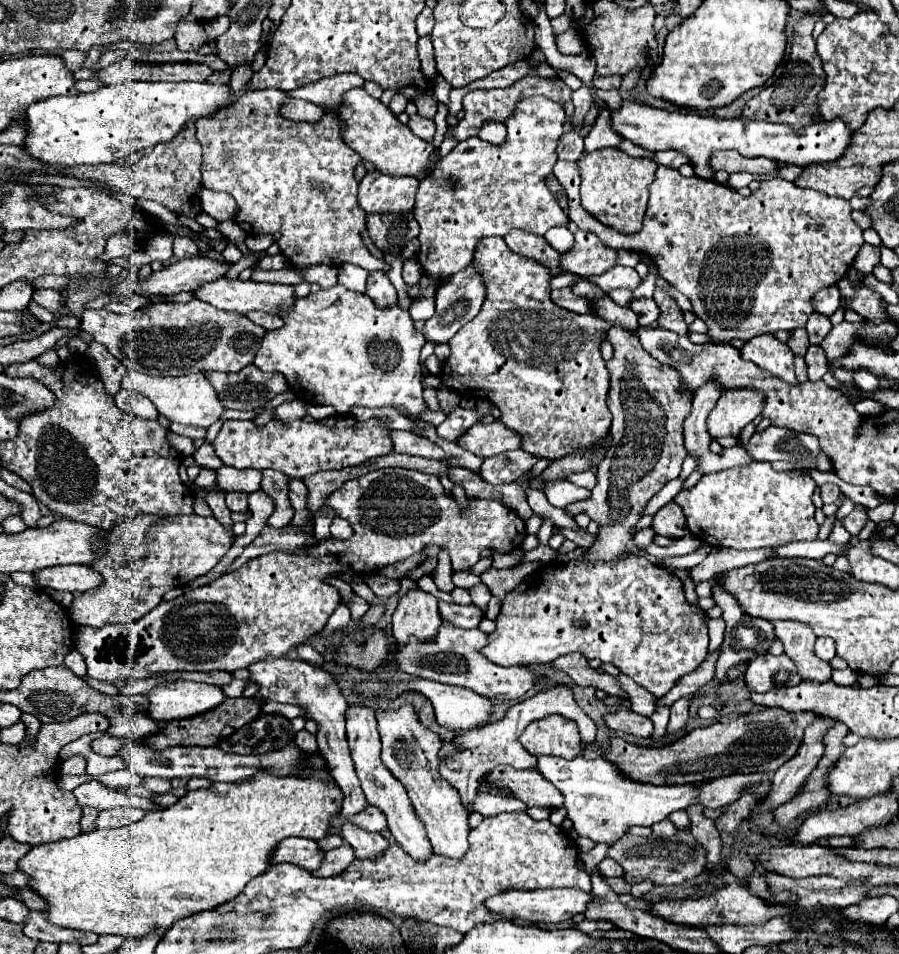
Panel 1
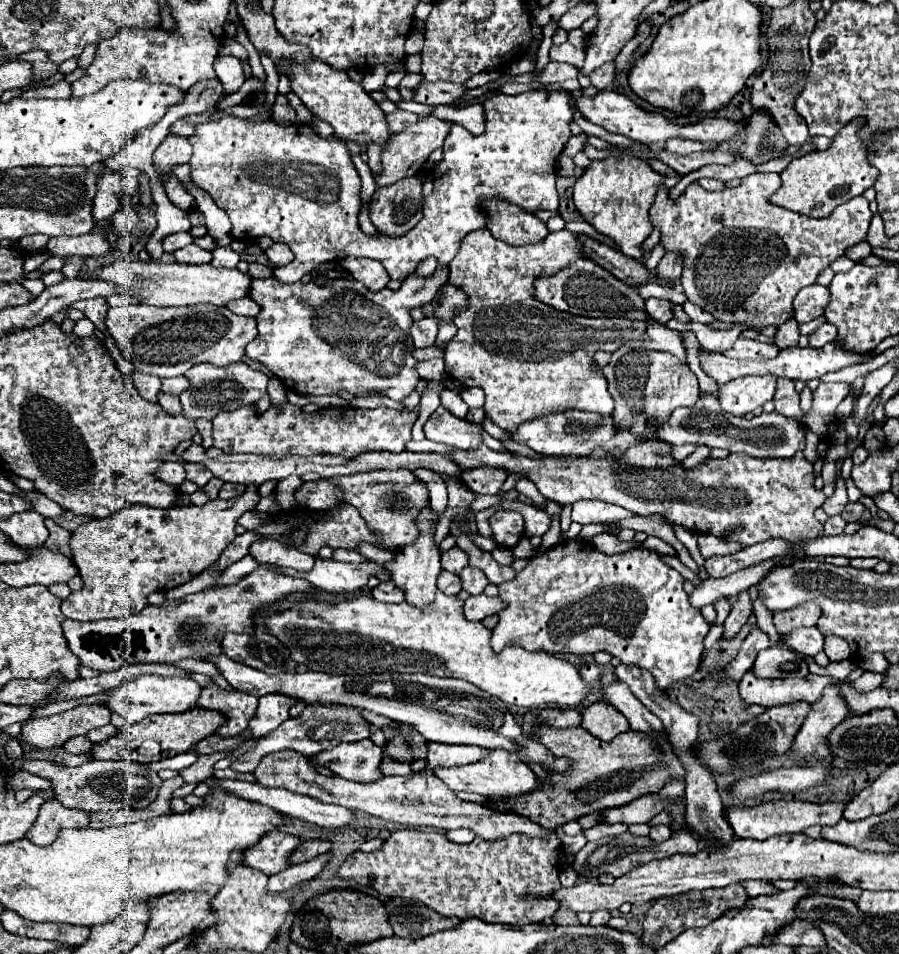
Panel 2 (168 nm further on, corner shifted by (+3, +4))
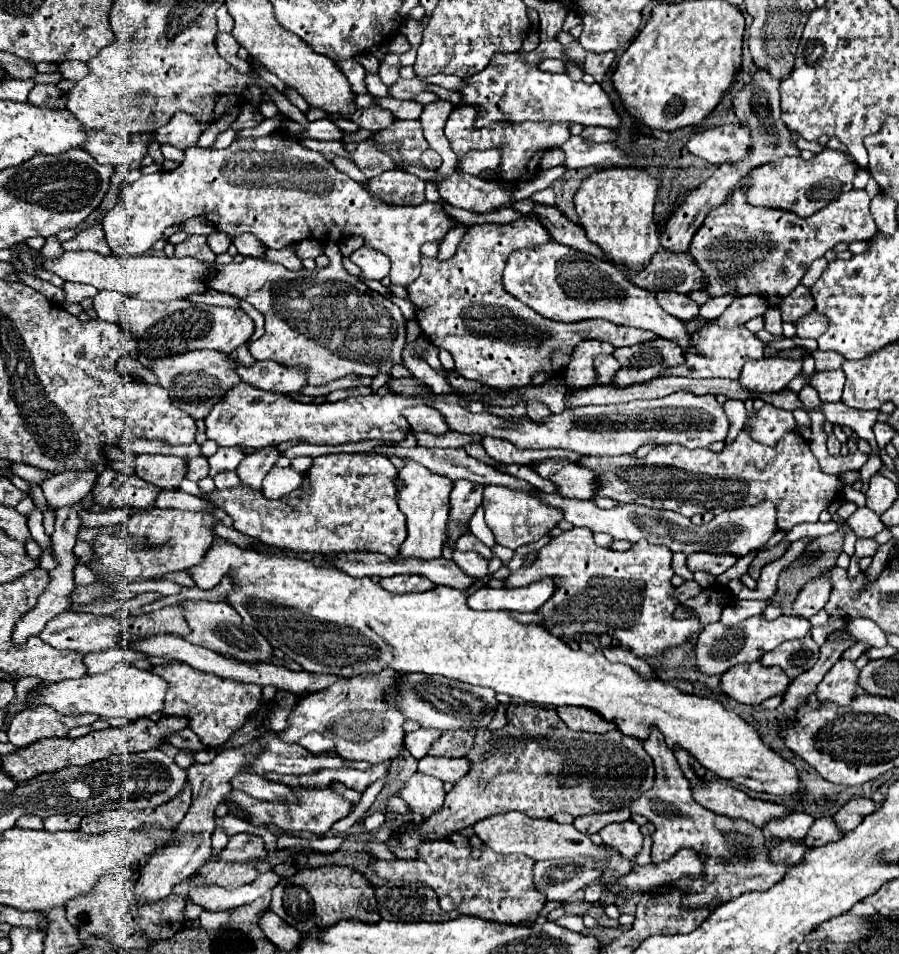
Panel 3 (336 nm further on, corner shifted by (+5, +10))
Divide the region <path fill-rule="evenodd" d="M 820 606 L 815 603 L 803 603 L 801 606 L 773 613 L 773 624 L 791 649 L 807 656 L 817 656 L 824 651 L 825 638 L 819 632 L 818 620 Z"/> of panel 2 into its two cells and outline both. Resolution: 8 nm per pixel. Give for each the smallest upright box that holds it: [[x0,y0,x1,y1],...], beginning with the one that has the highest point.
[[773,603,821,636],[781,627,825,656]]

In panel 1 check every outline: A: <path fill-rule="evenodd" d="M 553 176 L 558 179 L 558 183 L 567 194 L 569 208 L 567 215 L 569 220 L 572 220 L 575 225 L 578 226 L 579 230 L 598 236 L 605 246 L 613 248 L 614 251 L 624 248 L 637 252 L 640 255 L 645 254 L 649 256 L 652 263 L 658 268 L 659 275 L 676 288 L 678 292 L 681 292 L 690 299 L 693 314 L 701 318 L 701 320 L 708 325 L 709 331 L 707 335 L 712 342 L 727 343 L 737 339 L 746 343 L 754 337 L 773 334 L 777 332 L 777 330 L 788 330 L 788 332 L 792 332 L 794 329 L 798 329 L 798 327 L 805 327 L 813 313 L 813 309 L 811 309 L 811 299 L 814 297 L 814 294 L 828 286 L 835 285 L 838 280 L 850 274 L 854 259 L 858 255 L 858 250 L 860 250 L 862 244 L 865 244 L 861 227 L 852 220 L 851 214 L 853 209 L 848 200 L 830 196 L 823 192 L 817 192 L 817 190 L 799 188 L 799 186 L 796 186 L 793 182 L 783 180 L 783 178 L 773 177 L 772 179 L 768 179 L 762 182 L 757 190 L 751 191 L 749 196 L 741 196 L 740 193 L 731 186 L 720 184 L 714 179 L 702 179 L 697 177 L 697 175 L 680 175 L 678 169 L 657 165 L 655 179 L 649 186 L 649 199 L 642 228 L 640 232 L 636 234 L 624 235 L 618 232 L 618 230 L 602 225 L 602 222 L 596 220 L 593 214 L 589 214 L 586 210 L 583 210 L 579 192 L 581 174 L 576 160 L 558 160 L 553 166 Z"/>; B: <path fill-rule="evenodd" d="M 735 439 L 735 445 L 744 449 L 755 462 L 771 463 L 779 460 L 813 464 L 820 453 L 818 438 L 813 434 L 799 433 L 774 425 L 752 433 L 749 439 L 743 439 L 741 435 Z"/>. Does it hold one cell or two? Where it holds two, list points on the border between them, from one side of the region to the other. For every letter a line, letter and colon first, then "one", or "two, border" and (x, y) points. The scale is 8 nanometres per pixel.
A: one
B: one

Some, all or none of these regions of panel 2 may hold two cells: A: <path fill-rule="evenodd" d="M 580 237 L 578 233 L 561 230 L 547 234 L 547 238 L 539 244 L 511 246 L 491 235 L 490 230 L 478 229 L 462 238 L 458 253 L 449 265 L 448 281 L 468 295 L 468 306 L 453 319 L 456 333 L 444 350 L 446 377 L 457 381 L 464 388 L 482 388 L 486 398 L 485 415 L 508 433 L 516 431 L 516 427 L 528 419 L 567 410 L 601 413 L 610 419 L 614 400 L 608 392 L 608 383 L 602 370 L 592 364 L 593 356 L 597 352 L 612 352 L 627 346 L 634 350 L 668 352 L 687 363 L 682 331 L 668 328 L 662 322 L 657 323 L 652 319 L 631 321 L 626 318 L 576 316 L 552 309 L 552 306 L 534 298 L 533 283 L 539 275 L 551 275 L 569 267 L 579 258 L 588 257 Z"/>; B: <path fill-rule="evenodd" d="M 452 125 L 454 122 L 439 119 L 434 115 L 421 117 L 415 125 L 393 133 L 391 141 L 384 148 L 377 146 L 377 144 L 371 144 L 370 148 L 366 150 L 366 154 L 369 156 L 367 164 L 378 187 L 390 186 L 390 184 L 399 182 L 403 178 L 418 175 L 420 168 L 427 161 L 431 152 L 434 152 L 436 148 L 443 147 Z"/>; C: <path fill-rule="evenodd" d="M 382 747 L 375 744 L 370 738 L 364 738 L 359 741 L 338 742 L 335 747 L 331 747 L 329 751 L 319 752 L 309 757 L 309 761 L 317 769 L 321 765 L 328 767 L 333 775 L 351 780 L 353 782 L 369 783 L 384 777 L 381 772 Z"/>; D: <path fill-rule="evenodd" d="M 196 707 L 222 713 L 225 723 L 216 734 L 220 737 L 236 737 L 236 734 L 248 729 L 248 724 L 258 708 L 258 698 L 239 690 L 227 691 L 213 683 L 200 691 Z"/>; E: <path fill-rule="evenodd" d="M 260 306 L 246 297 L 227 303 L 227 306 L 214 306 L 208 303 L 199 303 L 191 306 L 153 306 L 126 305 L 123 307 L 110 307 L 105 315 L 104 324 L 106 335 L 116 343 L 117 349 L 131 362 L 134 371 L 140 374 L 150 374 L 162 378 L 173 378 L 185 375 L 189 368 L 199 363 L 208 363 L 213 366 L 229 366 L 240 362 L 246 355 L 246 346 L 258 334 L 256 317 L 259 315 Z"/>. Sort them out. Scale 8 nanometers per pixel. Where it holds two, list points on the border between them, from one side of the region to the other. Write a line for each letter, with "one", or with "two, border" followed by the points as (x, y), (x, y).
A: one
B: two, border (383, 148), (379, 155), (382, 169), (375, 177)
C: one
D: one
E: two, border (226, 308), (235, 314), (255, 317)

